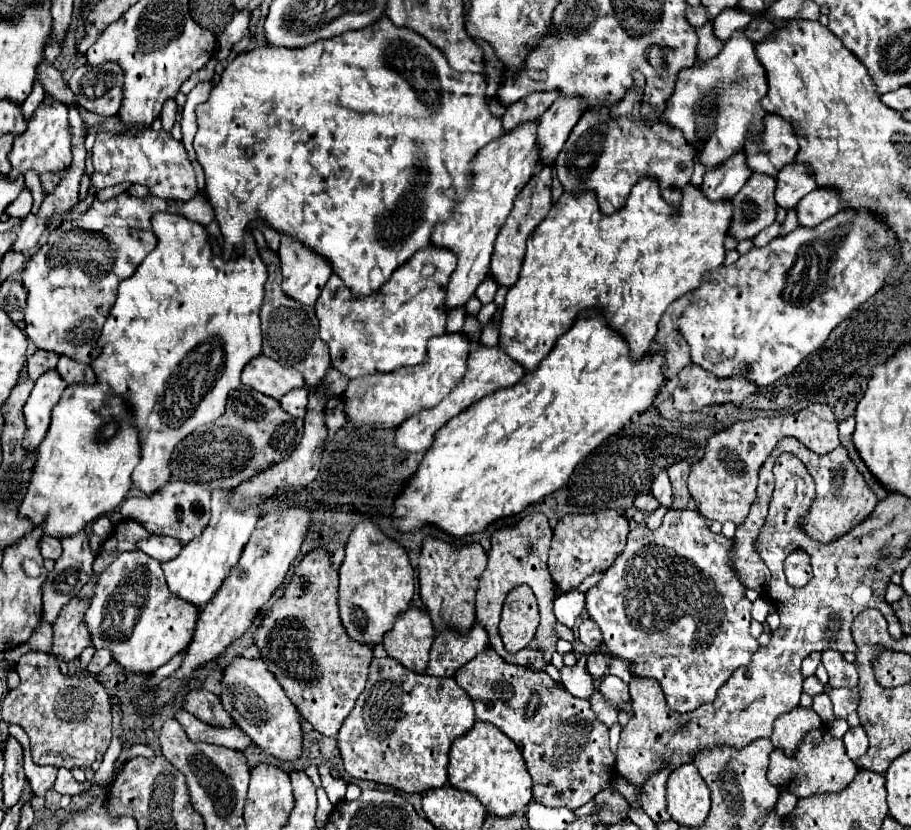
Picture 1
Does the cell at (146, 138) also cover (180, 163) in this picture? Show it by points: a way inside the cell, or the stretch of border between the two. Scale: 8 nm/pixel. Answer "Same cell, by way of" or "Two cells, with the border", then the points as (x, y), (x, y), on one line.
Same cell, by way of (159, 157)

